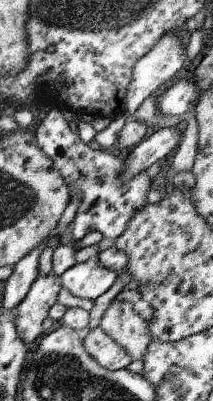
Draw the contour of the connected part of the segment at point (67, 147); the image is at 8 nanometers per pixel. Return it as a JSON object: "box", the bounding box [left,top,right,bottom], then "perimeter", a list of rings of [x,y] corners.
{"box":[35,107,154,241],"perimeter":[[[56,107],[46,111],[46,117],[38,124],[35,135],[43,153],[61,172],[66,186],[69,188],[69,184],[76,184],[82,189],[82,202],[75,214],[72,228],[73,240],[80,241],[90,230],[97,230],[112,240],[120,237],[131,216],[138,209],[144,208],[147,194],[154,187],[151,178],[142,171],[136,178],[124,183],[121,174],[126,153],[116,154],[106,148],[93,150],[78,135],[72,134],[64,115]]]}

